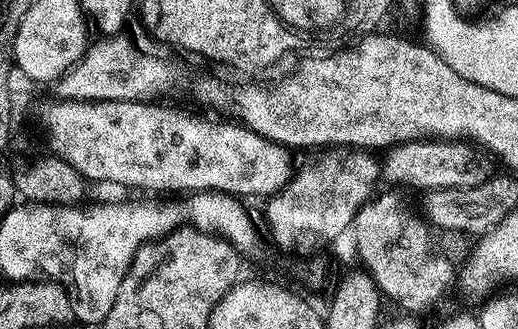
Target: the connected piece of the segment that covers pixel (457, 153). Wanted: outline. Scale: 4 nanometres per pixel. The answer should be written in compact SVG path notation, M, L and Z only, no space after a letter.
M407 140L405 144L391 145L383 153L384 180L388 184L401 184L404 188L420 188L419 190L424 192L478 186L490 176L490 170L480 161L479 155L481 156L481 153L468 142Z

